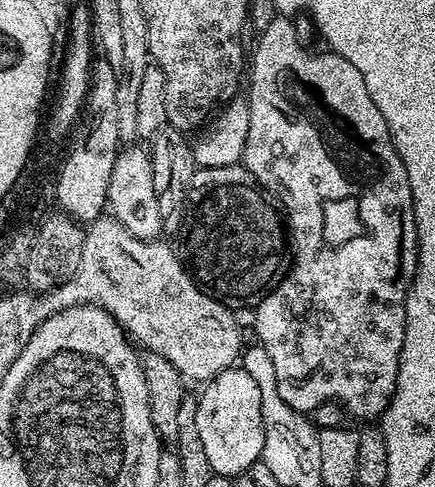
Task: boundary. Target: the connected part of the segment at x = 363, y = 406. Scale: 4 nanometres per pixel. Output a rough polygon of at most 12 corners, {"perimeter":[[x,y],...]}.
{"perimeter":[[287,17],[242,165],[282,203],[255,307],[278,396],[376,420],[416,274],[406,168],[362,72]]}

